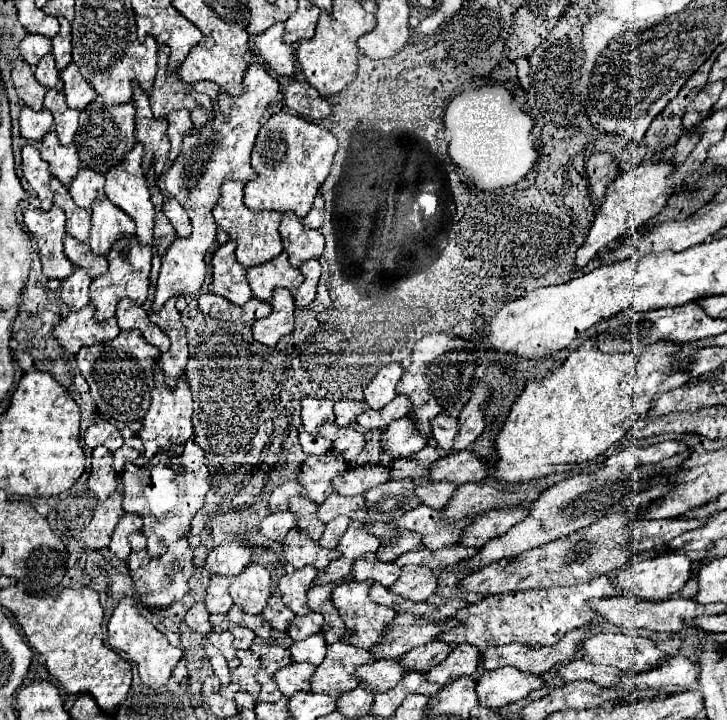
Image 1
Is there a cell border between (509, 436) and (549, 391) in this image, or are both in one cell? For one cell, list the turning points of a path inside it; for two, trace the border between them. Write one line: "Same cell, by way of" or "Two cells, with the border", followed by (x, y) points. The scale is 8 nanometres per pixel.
Same cell, by way of (522, 429)

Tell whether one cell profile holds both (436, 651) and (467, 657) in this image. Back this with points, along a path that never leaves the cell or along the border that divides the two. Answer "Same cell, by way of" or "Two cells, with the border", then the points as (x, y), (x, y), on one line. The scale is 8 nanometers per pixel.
Two cells, with the border (426, 672), (443, 662), (443, 660), (446, 660), (447, 656), (453, 651), (453, 646)

